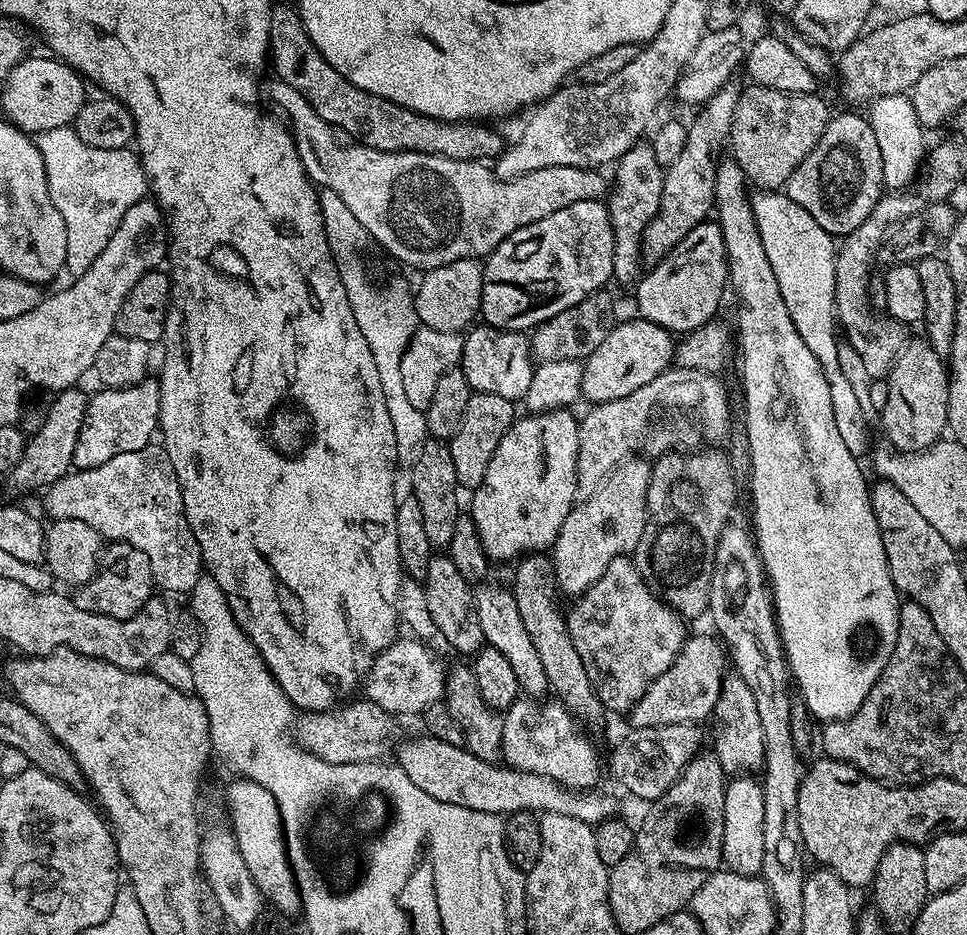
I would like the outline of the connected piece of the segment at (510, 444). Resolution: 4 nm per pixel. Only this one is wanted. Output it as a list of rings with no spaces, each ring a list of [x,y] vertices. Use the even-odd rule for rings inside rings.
[[[555,408],[549,412],[521,415],[508,427],[502,442],[498,442],[498,450],[494,450],[490,466],[486,466],[486,478],[482,478],[480,485],[471,493],[470,515],[474,526],[478,526],[478,538],[482,538],[484,553],[489,561],[515,561],[529,554],[543,553],[556,543],[558,530],[562,530],[562,522],[566,522],[566,514],[570,514],[577,503],[576,463],[580,420],[572,414],[567,408]]]

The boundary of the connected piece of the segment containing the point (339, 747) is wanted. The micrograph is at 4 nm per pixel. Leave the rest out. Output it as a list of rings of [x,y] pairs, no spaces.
[[[359,699],[345,703],[339,710],[303,713],[294,724],[296,743],[331,764],[367,764],[387,757],[384,755],[388,751],[389,755],[401,739],[397,717],[382,710],[373,700]]]

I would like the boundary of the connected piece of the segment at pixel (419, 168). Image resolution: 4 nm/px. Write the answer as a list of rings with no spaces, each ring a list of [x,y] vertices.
[[[276,78],[273,79],[273,84],[270,85],[269,88],[267,85],[266,92],[267,95],[268,92],[272,95],[273,102],[284,111],[284,113],[282,113],[283,119],[296,138],[298,158],[302,158],[302,166],[306,170],[308,177],[311,178],[313,184],[325,188],[333,188],[338,194],[342,194],[342,202],[346,202],[346,206],[350,206],[350,214],[354,214],[354,218],[358,218],[358,222],[362,222],[362,226],[367,230],[369,237],[371,237],[375,243],[377,240],[394,259],[401,260],[402,263],[409,264],[412,268],[429,270],[431,268],[446,266],[448,263],[458,262],[459,260],[486,258],[507,238],[507,236],[514,234],[514,230],[518,230],[522,226],[530,226],[534,222],[538,222],[542,218],[554,214],[554,210],[566,210],[566,206],[574,206],[574,202],[600,200],[610,188],[609,181],[604,181],[603,171],[595,168],[546,166],[542,170],[534,170],[533,172],[522,174],[517,180],[499,180],[495,171],[493,171],[487,163],[479,160],[455,160],[454,158],[446,158],[438,154],[424,154],[422,152],[387,152],[386,150],[374,150],[364,144],[355,142],[349,143],[349,148],[343,148],[342,145],[335,144],[334,141],[328,140],[330,125],[316,113],[314,106],[310,106],[310,102],[306,102],[306,98],[302,98],[302,94],[298,94],[298,90],[294,90],[294,86],[290,86],[286,82],[282,82],[279,78]]]

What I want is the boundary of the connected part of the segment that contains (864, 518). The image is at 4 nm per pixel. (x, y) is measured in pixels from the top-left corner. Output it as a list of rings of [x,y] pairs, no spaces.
[[[728,158],[717,167],[715,178],[715,205],[714,214],[716,223],[722,230],[723,242],[726,243],[729,285],[736,292],[738,300],[738,326],[736,325],[736,340],[738,352],[742,354],[740,364],[740,380],[744,383],[744,425],[743,431],[749,438],[750,458],[752,459],[752,476],[750,491],[752,490],[752,524],[756,548],[760,552],[760,560],[764,563],[764,575],[767,579],[772,597],[772,606],[776,610],[776,624],[780,627],[780,640],[784,644],[784,659],[788,662],[791,679],[800,687],[800,696],[807,715],[817,716],[820,722],[830,720],[845,720],[850,718],[866,702],[866,694],[878,682],[886,662],[890,662],[890,654],[894,654],[894,642],[898,642],[898,614],[902,603],[901,593],[896,591],[894,582],[890,578],[890,566],[886,562],[886,550],[882,550],[882,534],[878,534],[878,522],[874,518],[872,509],[872,493],[870,480],[864,477],[860,469],[861,461],[854,454],[850,454],[845,442],[838,434],[834,423],[833,407],[830,400],[830,386],[827,384],[826,374],[822,366],[806,348],[804,340],[800,338],[792,318],[788,314],[786,304],[782,298],[776,275],[772,271],[770,261],[766,257],[764,244],[755,222],[752,210],[751,195],[744,171],[737,166],[736,161]]]

